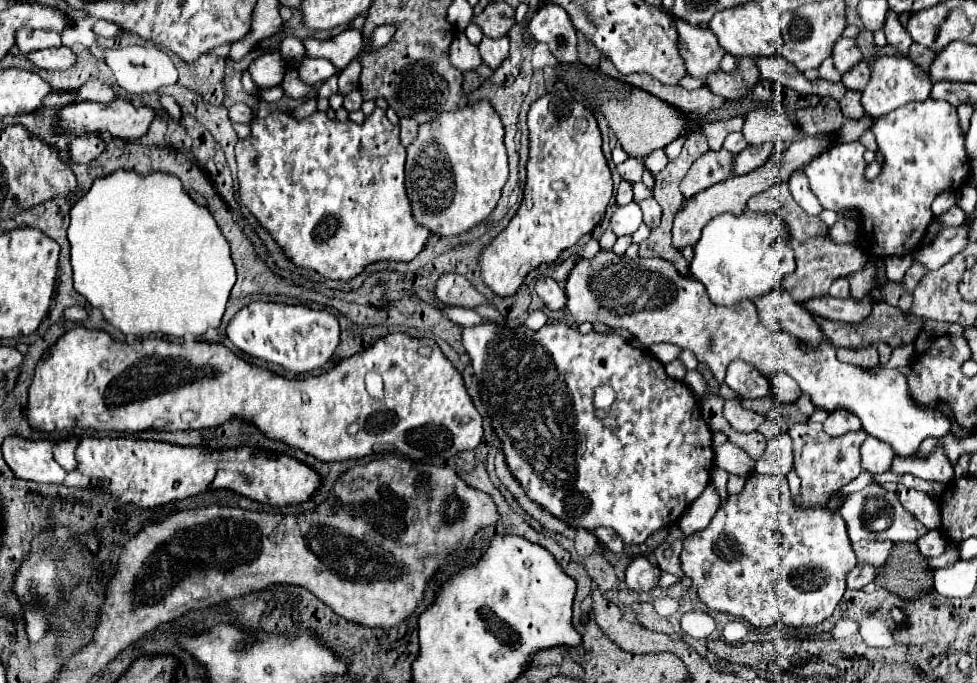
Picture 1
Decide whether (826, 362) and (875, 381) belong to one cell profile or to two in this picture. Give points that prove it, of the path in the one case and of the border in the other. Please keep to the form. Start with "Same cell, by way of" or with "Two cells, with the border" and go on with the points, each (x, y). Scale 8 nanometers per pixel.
Same cell, by way of (846, 381)

